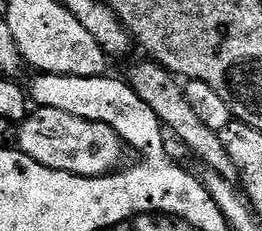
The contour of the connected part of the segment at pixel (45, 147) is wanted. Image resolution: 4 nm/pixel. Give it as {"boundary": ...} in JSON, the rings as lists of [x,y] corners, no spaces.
{"boundary":[[[39,107],[19,123],[18,149],[30,160],[51,170],[77,174],[83,178],[102,178],[105,174],[113,173],[125,161],[121,131],[107,126],[106,122],[88,122],[61,109]]]}

